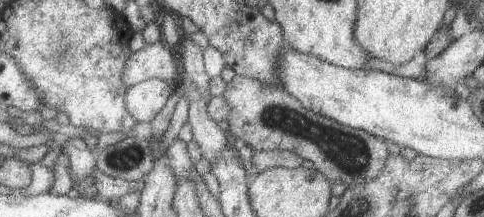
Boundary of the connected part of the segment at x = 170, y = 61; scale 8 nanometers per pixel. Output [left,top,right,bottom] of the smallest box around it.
[124,40,182,86]

